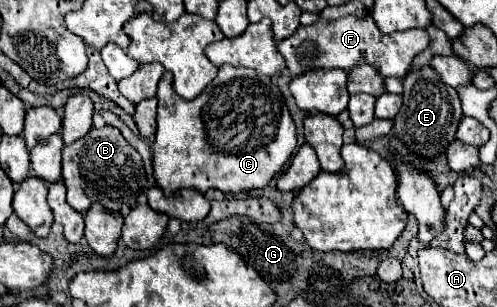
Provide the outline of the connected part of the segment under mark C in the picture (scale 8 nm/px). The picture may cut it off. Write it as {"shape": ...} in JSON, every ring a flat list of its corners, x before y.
{"shape":[[223,64,217,78,195,100,183,100,171,88,173,76,165,72,157,86,157,132,153,144,153,176,157,186,169,196,181,188,193,188,201,194,215,188,221,192,245,192,265,188,271,178,285,166,297,146,295,122,289,116,283,94,269,76,261,76,249,68]]}

